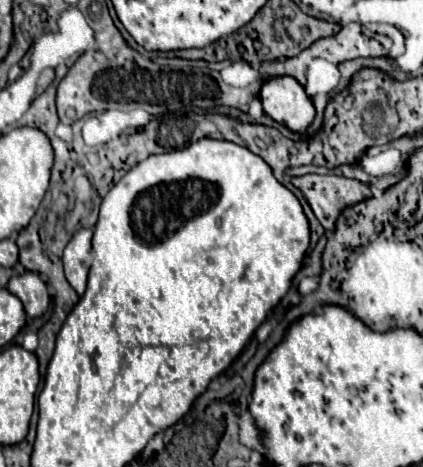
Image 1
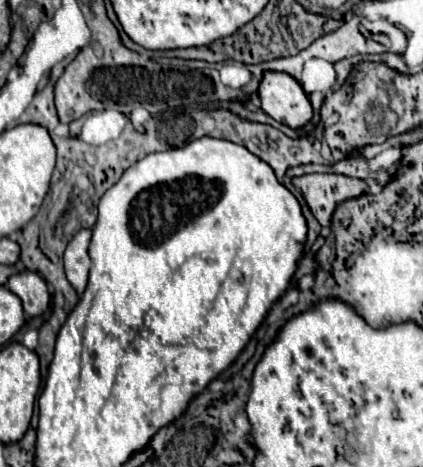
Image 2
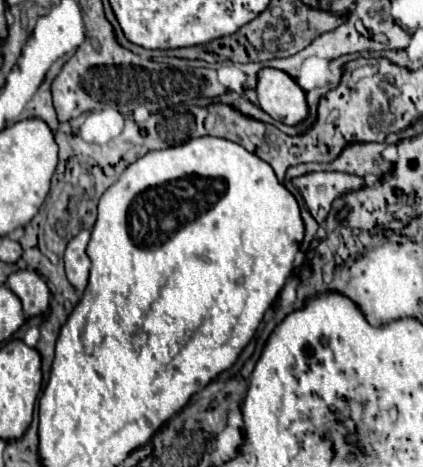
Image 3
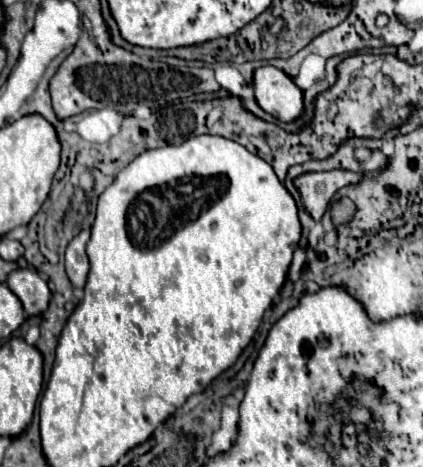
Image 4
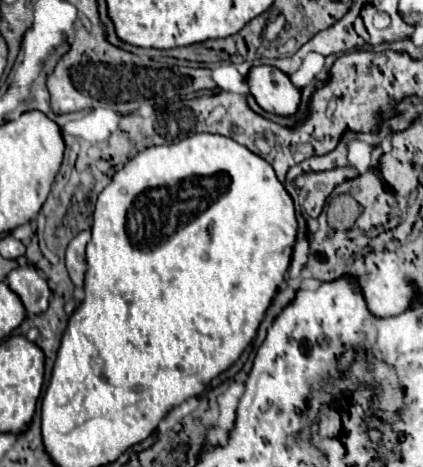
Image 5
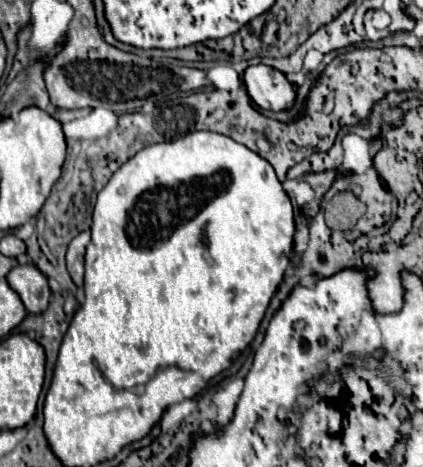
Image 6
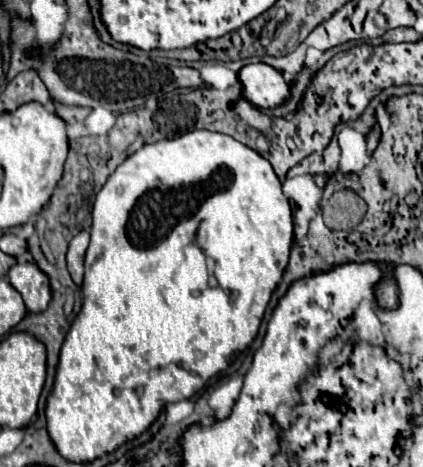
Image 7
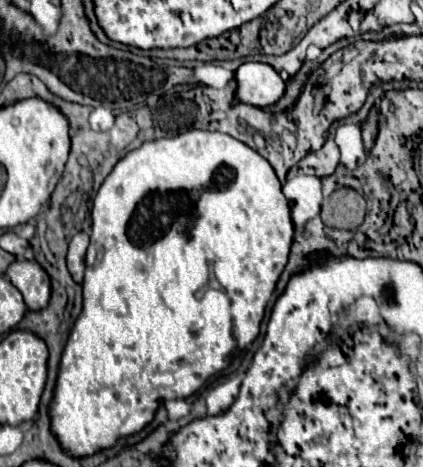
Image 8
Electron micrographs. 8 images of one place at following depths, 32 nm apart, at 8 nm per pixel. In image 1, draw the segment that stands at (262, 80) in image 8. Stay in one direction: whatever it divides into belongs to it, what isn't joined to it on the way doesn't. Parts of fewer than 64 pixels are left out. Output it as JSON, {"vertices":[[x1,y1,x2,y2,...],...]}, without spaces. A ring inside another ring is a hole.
{"vertices":[[290,76,272,78,272,80,264,82,260,100,262,100,264,112,272,120,290,128,296,134,306,132,308,126,314,122,316,108,312,104,310,96]]}

